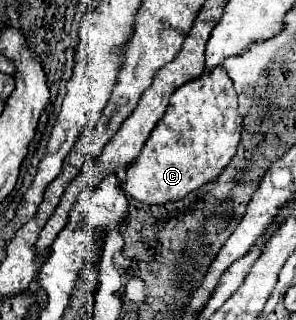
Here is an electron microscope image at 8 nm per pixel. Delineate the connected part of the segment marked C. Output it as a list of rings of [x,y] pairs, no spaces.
[[[221,66],[177,88],[139,158],[127,168],[123,192],[143,204],[167,204],[213,182],[237,154],[241,114],[233,82]]]

